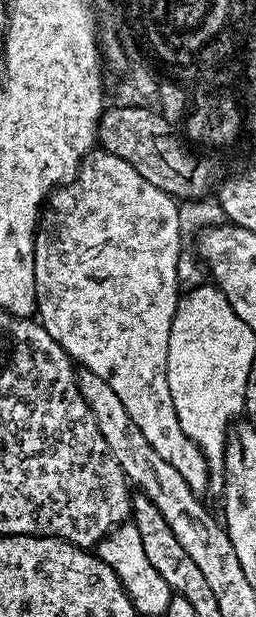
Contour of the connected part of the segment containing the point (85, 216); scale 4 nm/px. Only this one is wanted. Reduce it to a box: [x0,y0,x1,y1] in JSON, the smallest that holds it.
[34,148,210,496]

